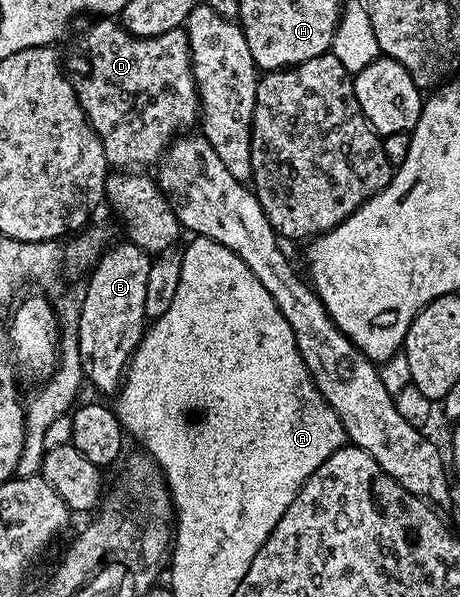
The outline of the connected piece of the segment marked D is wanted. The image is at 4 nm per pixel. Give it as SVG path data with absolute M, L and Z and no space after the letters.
M102 16L94 22L86 30L86 54L90 57L90 67L86 70L86 79L81 83L77 83L76 89L78 92L78 99L86 113L86 119L90 122L90 127L96 132L96 136L100 140L100 144L104 148L104 156L107 163L111 167L117 168L122 172L134 172L139 168L150 168L161 159L162 155L166 153L166 149L170 147L173 139L179 137L183 132L189 131L190 126L199 121L200 107L198 104L198 89L194 83L194 73L192 72L192 64L190 63L190 45L188 44L188 36L185 29L179 28L172 32L164 32L160 36L148 36L141 38L140 36L132 36L122 27L121 21L115 20L110 16Z

